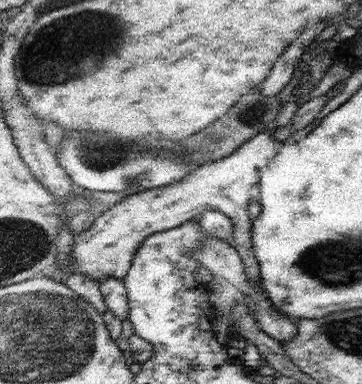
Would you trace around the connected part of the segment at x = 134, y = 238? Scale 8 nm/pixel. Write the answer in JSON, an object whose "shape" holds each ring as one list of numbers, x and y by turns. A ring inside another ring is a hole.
{"shape":[[269,127,237,147,236,151,228,154,228,157,192,167,189,174,179,182,145,189,120,200,100,215,88,231,75,235,69,261,66,261,66,264,57,262,57,269,50,277,65,283,65,279,74,272,80,272,97,282,108,276,123,280,130,269,136,250,150,234,178,227,195,215,202,215,205,210,216,210,227,215,235,225,234,247,244,262,249,282,260,286,258,279,261,273,251,240,253,221,249,216,248,204,255,197,261,171,276,157,283,146,282,142,274,139,274,132,276,127]]}

